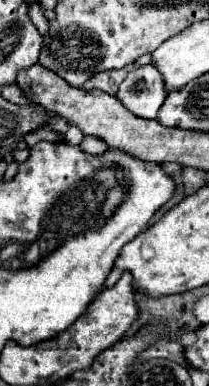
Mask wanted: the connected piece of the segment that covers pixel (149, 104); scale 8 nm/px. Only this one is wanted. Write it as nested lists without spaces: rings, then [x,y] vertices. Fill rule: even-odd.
[[[152,65],[134,69],[120,85],[118,99],[136,117],[156,119],[158,109],[166,99],[166,89],[162,89],[162,77],[158,77],[158,71]]]

